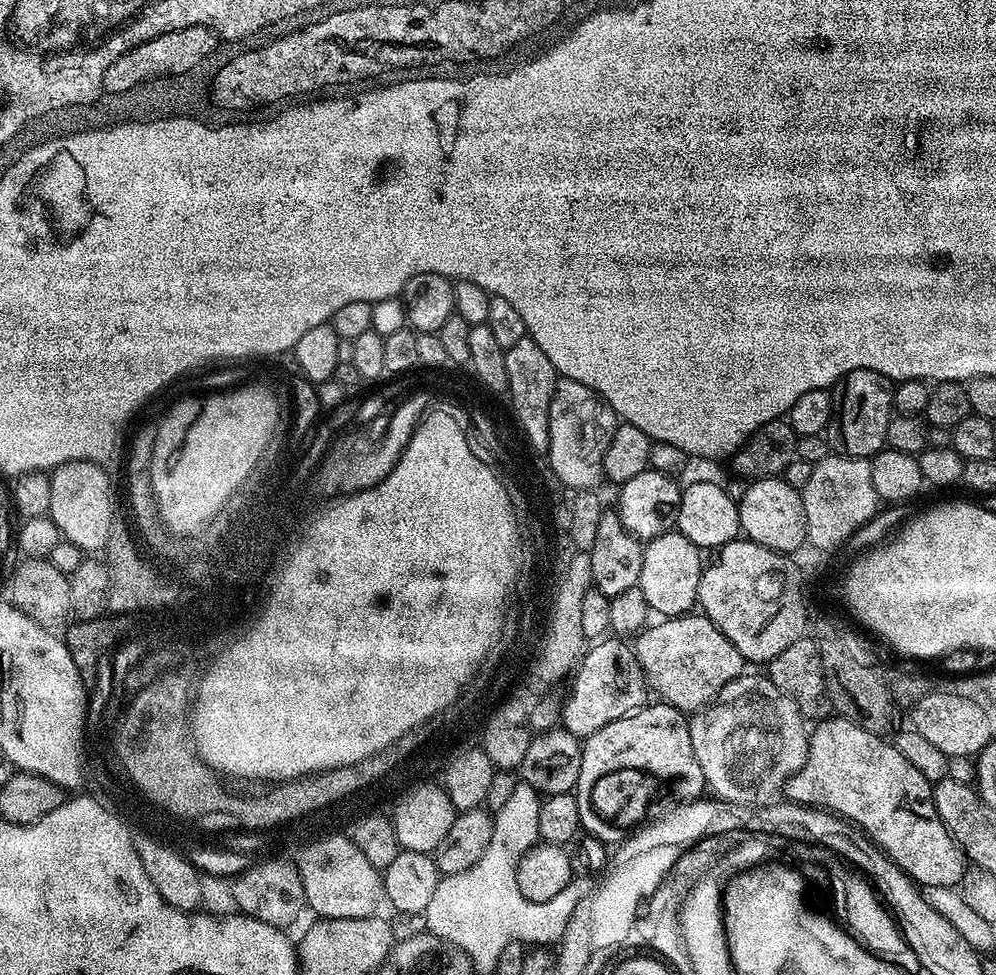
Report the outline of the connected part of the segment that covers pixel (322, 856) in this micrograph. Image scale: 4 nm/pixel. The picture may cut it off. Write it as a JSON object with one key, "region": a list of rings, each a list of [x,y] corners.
{"region":[[[327,840],[316,844],[304,853],[301,864],[304,883],[308,892],[304,895],[305,905],[313,908],[317,917],[333,920],[334,918],[366,918],[381,911],[384,882],[381,869],[370,866],[370,862],[352,844],[345,840]]]}

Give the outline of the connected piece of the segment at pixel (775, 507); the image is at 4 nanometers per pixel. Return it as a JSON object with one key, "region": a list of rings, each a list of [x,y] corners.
{"region":[[[768,476],[764,480],[753,480],[738,504],[738,528],[747,539],[758,542],[775,552],[796,554],[800,547],[808,544],[806,534],[806,506],[801,489],[790,486],[780,476]]]}

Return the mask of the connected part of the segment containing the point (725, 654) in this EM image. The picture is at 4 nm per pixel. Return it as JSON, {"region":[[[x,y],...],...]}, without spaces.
{"region":[[[681,614],[659,622],[661,624],[649,623],[635,637],[634,651],[647,687],[655,695],[657,692],[663,703],[685,714],[698,712],[715,700],[726,682],[734,682],[734,678],[745,675],[746,662],[742,654],[738,654],[738,646],[734,646],[707,616]]]}

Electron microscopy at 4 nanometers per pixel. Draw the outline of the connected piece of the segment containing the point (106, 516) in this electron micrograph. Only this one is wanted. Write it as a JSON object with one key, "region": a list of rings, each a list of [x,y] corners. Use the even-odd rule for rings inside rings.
{"region":[[[79,460],[59,464],[50,472],[50,506],[48,515],[63,539],[74,542],[86,554],[105,549],[108,528],[117,519],[116,504],[112,501],[112,480],[94,460]]]}

